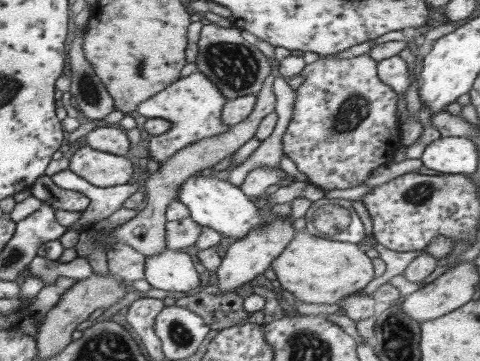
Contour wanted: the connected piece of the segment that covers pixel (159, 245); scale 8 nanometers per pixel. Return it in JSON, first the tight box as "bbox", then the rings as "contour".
{"bbox":[107,73,275,257],"contour":[[[271,73],[264,78],[261,89],[255,95],[256,100],[253,110],[247,115],[247,118],[231,125],[227,132],[208,136],[203,140],[196,140],[196,142],[188,144],[185,148],[179,148],[177,152],[173,153],[173,156],[170,156],[163,164],[159,164],[158,171],[146,176],[143,193],[147,197],[145,207],[127,222],[107,232],[107,234],[112,236],[112,244],[119,242],[131,246],[133,250],[136,250],[144,257],[155,256],[158,252],[163,252],[167,249],[164,227],[167,220],[164,214],[167,205],[172,201],[177,186],[189,176],[209,171],[210,167],[216,162],[232,154],[254,136],[259,121],[264,116],[267,116],[269,112],[274,111],[275,96],[273,96],[273,88],[271,88],[274,80],[275,76],[271,75]]]}

